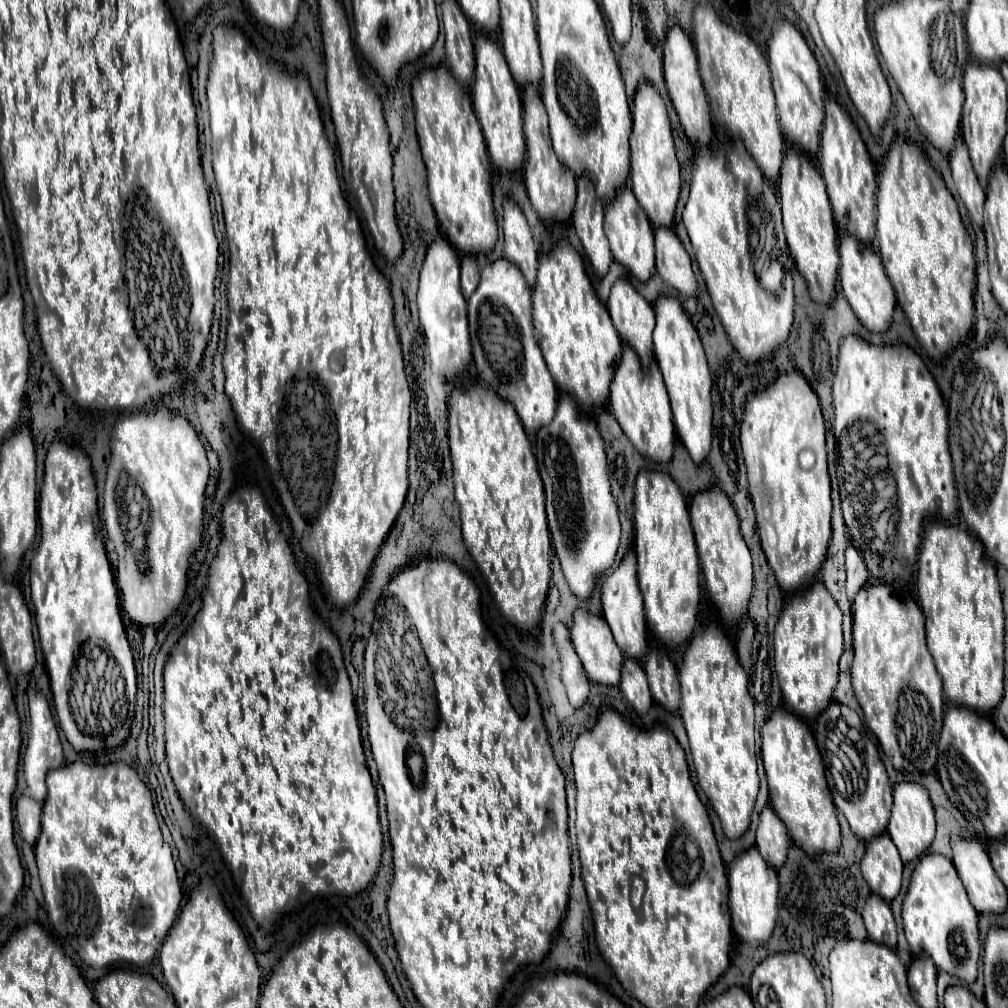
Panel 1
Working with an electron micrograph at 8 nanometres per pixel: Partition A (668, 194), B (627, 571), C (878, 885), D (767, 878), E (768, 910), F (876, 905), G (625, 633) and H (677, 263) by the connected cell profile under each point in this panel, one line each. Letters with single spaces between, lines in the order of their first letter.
A
B G
C
D E
F
H

